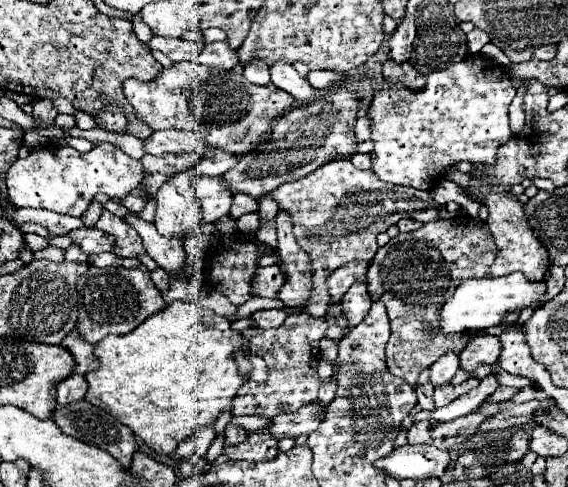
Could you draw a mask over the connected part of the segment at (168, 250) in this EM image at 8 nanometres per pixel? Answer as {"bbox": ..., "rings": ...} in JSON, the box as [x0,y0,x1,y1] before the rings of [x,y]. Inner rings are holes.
{"bbox":[124,215,186,277],"rings":[[[130,215],[124,221],[138,231],[140,239],[144,241],[146,253],[158,263],[158,267],[162,267],[164,271],[168,271],[174,277],[182,275],[186,253],[184,253],[180,239],[164,239],[156,231],[154,223],[148,223],[148,221],[140,219],[138,215]]]}

